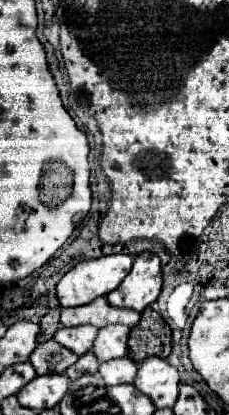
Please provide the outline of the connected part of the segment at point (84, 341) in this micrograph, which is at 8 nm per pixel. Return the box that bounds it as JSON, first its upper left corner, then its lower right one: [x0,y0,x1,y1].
[53,325,97,355]

